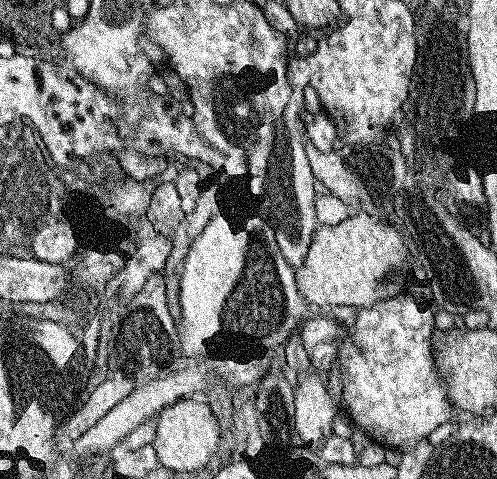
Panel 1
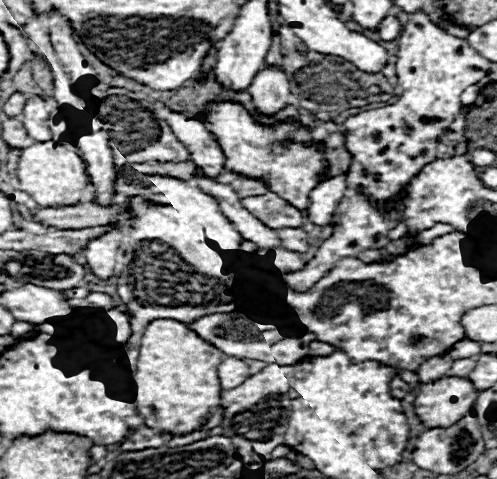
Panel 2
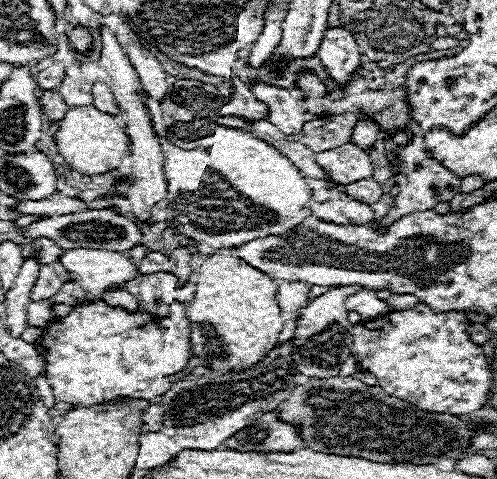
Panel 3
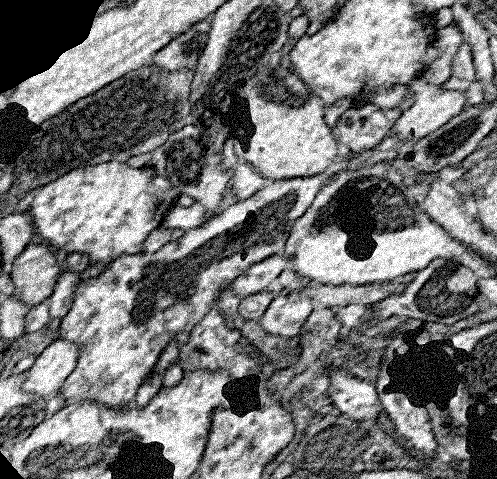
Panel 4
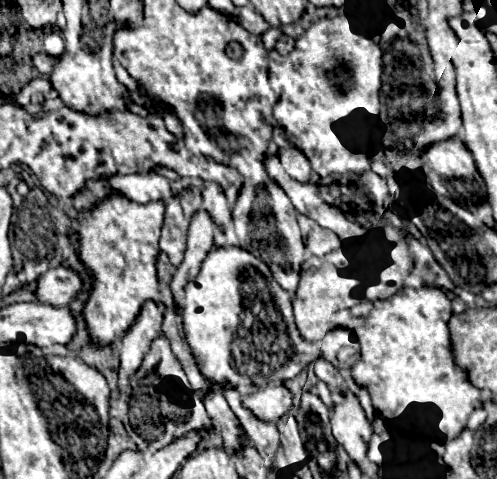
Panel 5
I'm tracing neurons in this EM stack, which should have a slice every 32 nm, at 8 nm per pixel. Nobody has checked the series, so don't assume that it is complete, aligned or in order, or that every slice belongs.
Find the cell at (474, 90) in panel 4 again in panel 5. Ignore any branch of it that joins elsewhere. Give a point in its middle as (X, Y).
(354, 477)

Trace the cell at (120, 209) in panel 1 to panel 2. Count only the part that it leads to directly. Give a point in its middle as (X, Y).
(292, 171)

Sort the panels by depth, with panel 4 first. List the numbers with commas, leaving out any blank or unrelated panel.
4, 3, 1, 2, 5

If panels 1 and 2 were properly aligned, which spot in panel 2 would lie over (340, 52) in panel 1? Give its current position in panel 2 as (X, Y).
(359, 390)

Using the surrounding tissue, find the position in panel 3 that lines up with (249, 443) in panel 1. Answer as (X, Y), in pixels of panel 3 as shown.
(73, 197)

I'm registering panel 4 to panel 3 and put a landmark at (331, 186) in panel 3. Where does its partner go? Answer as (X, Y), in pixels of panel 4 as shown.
(283, 290)

